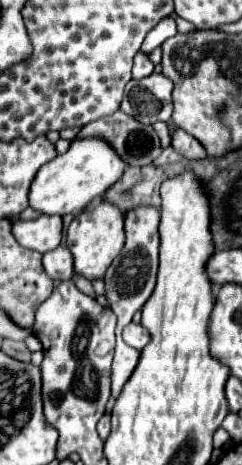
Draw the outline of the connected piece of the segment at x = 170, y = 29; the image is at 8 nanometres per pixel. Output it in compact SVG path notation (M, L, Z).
M165 17L163 21L159 21L145 37L143 45L141 45L141 51L143 53L151 53L155 47L159 47L165 39L173 37L177 33L177 25L175 25L175 19L173 17Z

